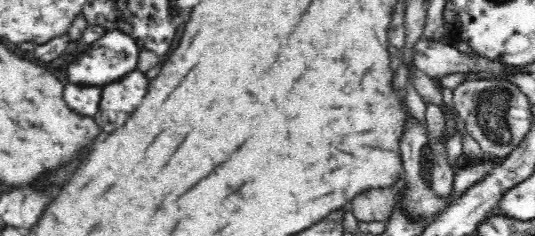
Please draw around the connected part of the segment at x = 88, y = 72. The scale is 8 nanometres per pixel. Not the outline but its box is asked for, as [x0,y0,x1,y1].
[68,30,140,84]

